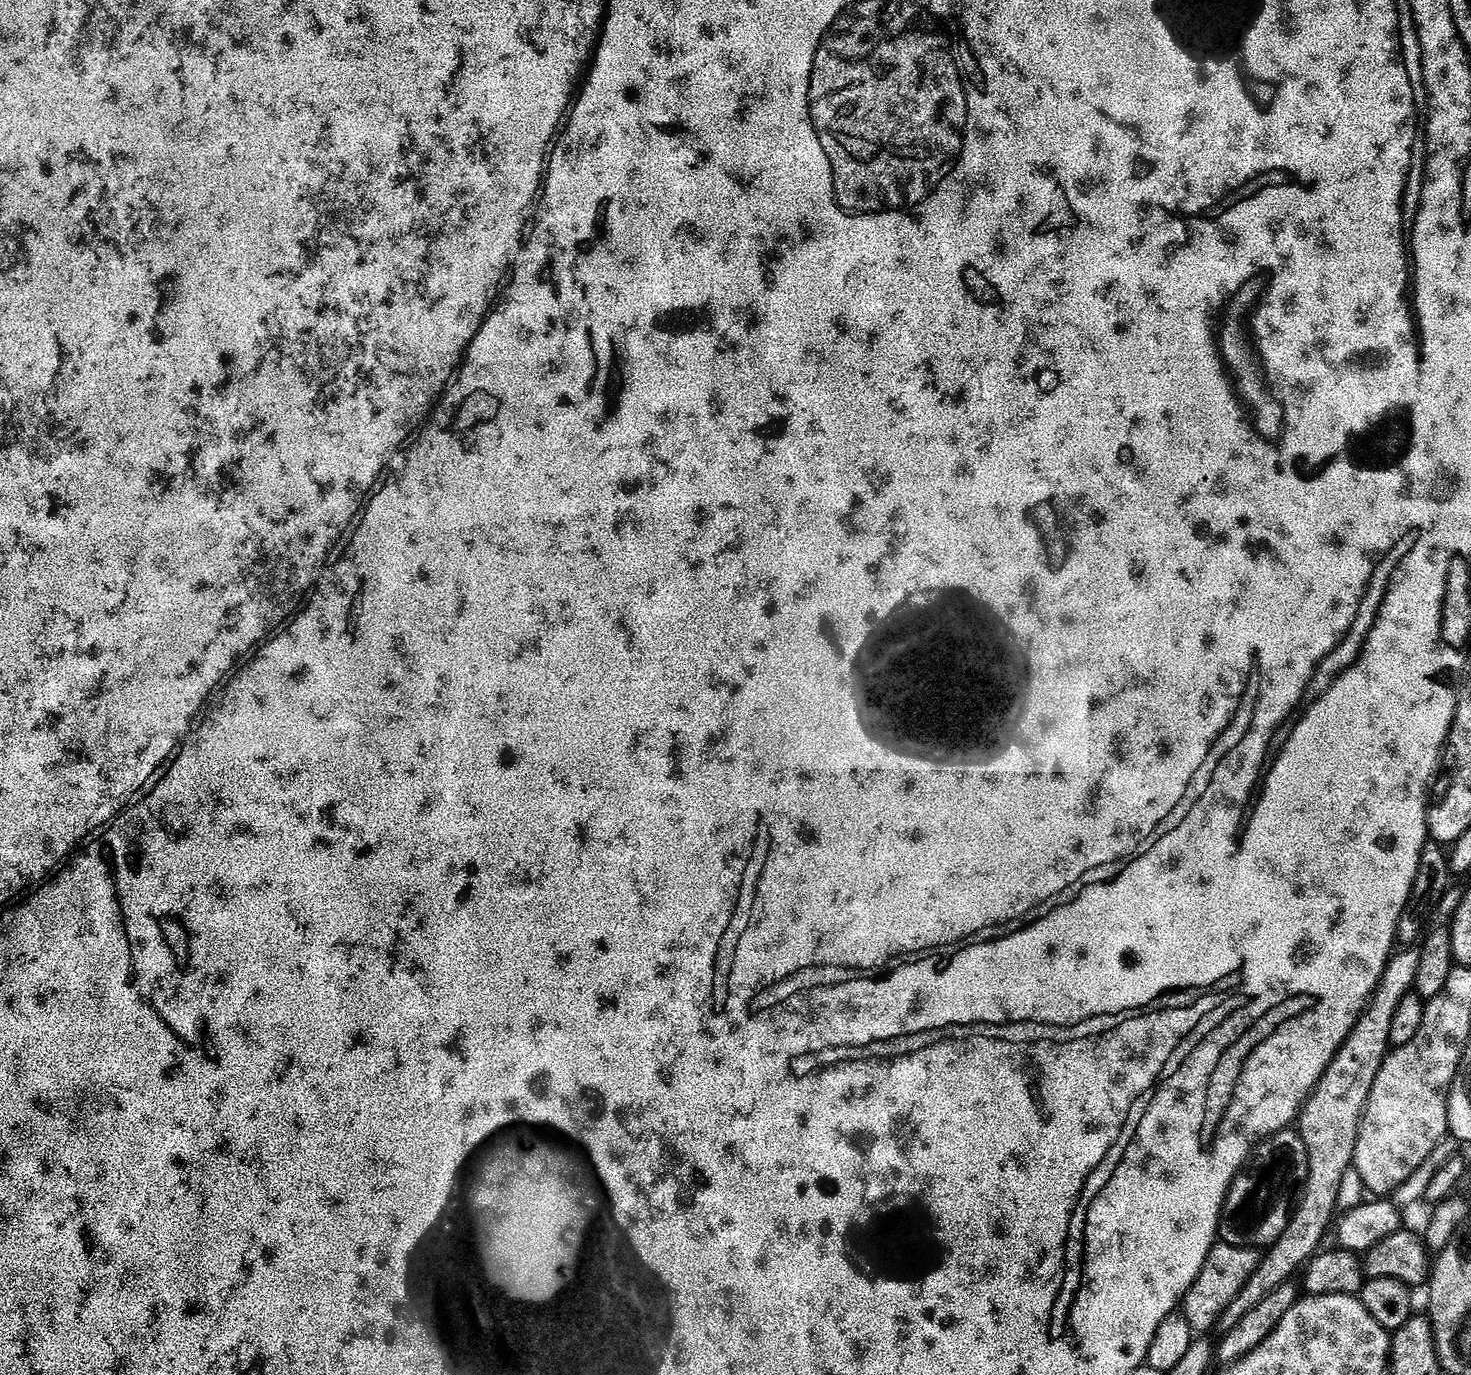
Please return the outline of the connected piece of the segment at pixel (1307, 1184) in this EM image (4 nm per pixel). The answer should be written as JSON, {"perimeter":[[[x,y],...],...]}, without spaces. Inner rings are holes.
{"perimeter":[[[1397,951],[1389,959],[1380,979],[1380,985],[1373,992],[1368,1007],[1360,1015],[1360,1021],[1352,1028],[1352,1033],[1348,1035],[1346,1042],[1340,1047],[1338,1054],[1332,1059],[1330,1066],[1324,1072],[1323,1078],[1316,1083],[1316,1089],[1313,1090],[1312,1095],[1308,1097],[1308,1101],[1304,1103],[1303,1108],[1300,1110],[1298,1138],[1306,1146],[1306,1156],[1308,1158],[1308,1176],[1302,1185],[1304,1193],[1300,1196],[1300,1205],[1295,1205],[1292,1219],[1289,1220],[1286,1230],[1282,1233],[1282,1238],[1278,1238],[1278,1242],[1274,1242],[1272,1247],[1263,1253],[1262,1259],[1257,1263],[1254,1274],[1246,1282],[1246,1286],[1230,1302],[1228,1309],[1221,1314],[1219,1323],[1221,1329],[1227,1330],[1238,1326],[1238,1322],[1242,1322],[1242,1318],[1246,1318],[1246,1314],[1250,1314],[1250,1310],[1254,1310],[1258,1306],[1258,1302],[1262,1302],[1262,1298],[1274,1294],[1274,1290],[1278,1290],[1284,1284],[1289,1283],[1293,1279],[1292,1275],[1296,1271],[1299,1273],[1321,1251],[1322,1245],[1320,1243],[1323,1242],[1328,1227],[1331,1226],[1332,1228],[1334,1221],[1337,1219],[1336,1203],[1340,1200],[1340,1191],[1344,1188],[1344,1179],[1347,1178],[1348,1172],[1350,1176],[1350,1169],[1353,1167],[1352,1159],[1358,1142],[1360,1119],[1364,1117],[1364,1107],[1368,1101],[1370,1090],[1374,1086],[1374,1078],[1378,1078],[1378,1070],[1382,1070],[1382,1062],[1388,1057],[1390,1051],[1390,1028],[1394,1014],[1400,1000],[1413,991],[1416,982],[1419,951],[1399,952]]]}

